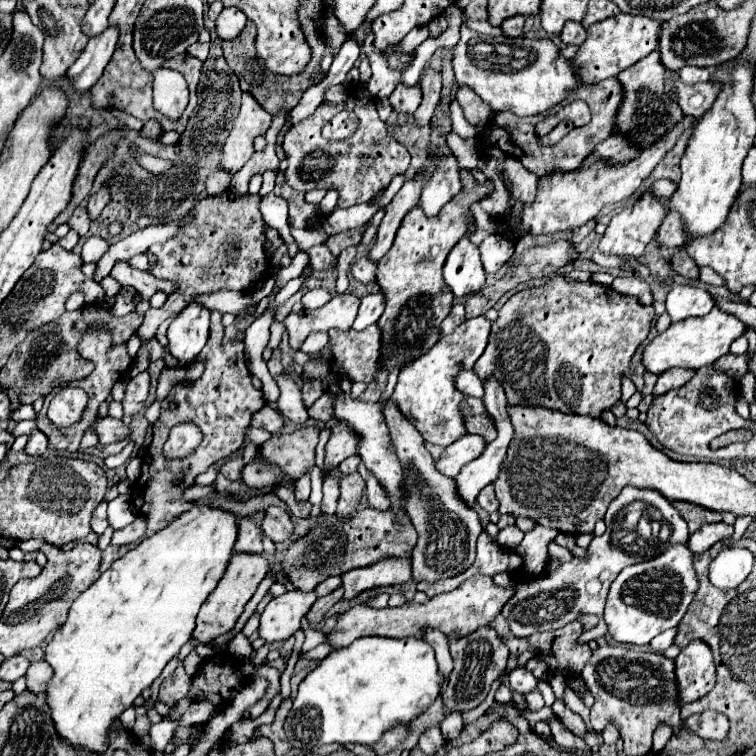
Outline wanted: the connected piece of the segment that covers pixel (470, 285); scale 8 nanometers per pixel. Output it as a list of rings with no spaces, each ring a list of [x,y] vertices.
[[[466,236],[450,250],[444,264],[444,280],[456,298],[478,292],[486,282],[486,272],[480,262],[478,246]]]

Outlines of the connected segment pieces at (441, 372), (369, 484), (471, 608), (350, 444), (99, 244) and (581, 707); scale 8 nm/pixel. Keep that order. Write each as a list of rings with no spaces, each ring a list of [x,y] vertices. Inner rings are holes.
[[[484,316],[462,322],[452,334],[446,334],[426,356],[410,362],[398,376],[392,402],[422,434],[424,442],[448,446],[464,434],[464,418],[460,414],[460,402],[464,394],[454,388],[454,380],[462,368],[472,368],[482,356],[490,336],[490,322]]]
[[[358,466],[358,474],[366,480],[366,500],[368,500],[368,506],[374,508],[374,510],[380,510],[380,512],[386,512],[390,508],[390,502],[388,498],[384,496],[384,490],[382,486],[378,484],[378,480],[372,476],[370,470],[366,470],[366,466]]]
[[[476,574],[476,576],[468,578],[464,584],[460,584],[460,588],[456,588],[448,594],[438,594],[438,596],[430,598],[426,604],[408,602],[404,606],[384,608],[384,610],[374,610],[370,606],[354,606],[352,610],[344,612],[338,618],[336,626],[326,634],[326,642],[332,646],[332,650],[338,650],[338,648],[350,646],[354,640],[364,638],[364,636],[384,636],[384,638],[416,636],[416,638],[422,638],[424,628],[438,628],[446,636],[450,632],[458,632],[460,636],[466,636],[470,632],[474,632],[476,628],[488,626],[492,622],[492,618],[496,618],[500,614],[500,610],[512,598],[514,592],[516,592],[516,584],[508,586],[508,588],[500,588],[492,582],[492,578],[488,578],[484,574]]]
[[[334,422],[330,430],[332,430],[332,436],[326,444],[326,460],[324,460],[326,470],[336,468],[348,456],[354,456],[358,446],[358,436],[350,428],[344,428],[344,424]]]
[[[90,236],[86,242],[84,242],[84,248],[82,248],[82,260],[84,262],[98,262],[100,256],[108,250],[108,242],[98,238],[98,236]]]
[[[565,689],[563,701],[569,709],[582,717],[586,724],[587,730],[592,730],[592,725],[590,722],[590,709],[585,706],[583,701],[575,694],[572,689]]]

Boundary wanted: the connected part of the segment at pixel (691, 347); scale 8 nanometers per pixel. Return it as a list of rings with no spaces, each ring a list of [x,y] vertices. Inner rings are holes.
[[[714,306],[714,310],[706,316],[700,318],[688,318],[688,320],[680,320],[670,324],[670,328],[662,334],[658,334],[646,348],[642,354],[642,364],[646,368],[646,372],[650,374],[662,374],[670,368],[692,368],[698,370],[702,366],[710,366],[714,364],[718,358],[726,356],[730,350],[732,340],[736,340],[738,336],[742,336],[746,330],[746,326],[730,314],[724,314],[718,306]]]

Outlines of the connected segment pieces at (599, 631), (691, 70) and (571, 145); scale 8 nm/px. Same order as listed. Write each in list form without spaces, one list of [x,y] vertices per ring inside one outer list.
[[[602,610],[602,618],[600,618],[599,624],[596,627],[587,630],[586,632],[583,632],[578,638],[578,641],[580,643],[588,642],[590,640],[595,640],[599,637],[603,637],[608,632],[607,625],[603,620],[603,611],[604,610]]]
[[[684,66],[680,70],[680,78],[686,84],[698,84],[698,82],[708,82],[710,80],[710,70],[708,68],[696,68],[696,66]]]
[[[608,78],[608,80],[602,80],[596,86],[576,86],[576,88],[572,88],[572,92],[568,92],[564,102],[568,102],[568,100],[584,100],[590,106],[592,120],[586,126],[580,126],[574,132],[568,132],[566,138],[562,138],[558,144],[544,146],[544,144],[540,144],[538,136],[534,134],[534,126],[544,116],[518,118],[518,116],[512,116],[510,112],[504,112],[504,114],[496,114],[488,122],[488,128],[484,130],[484,134],[478,134],[480,154],[486,156],[490,148],[498,148],[506,156],[512,156],[512,158],[520,160],[522,166],[528,168],[530,172],[534,172],[536,176],[548,176],[548,174],[554,174],[554,172],[572,172],[572,170],[576,170],[578,164],[594,150],[594,146],[600,140],[606,140],[612,134],[616,112],[618,112],[618,106],[622,102],[622,88],[620,88],[616,78]]]

